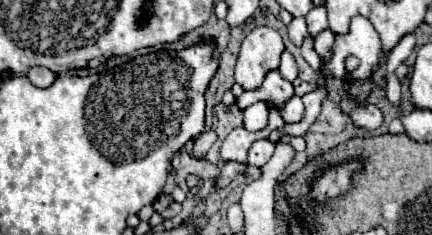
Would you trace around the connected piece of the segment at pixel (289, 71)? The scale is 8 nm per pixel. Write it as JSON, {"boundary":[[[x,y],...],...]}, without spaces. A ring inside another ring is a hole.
{"boundary":[[[282,54],[282,60],[280,60],[280,66],[278,66],[280,74],[286,78],[286,80],[294,80],[298,76],[298,68],[296,68],[296,62],[294,62],[294,56],[292,54]]]}

